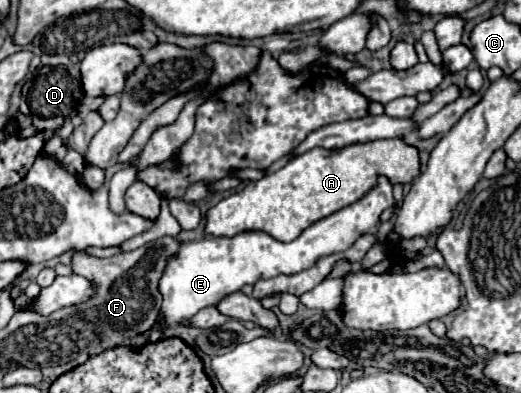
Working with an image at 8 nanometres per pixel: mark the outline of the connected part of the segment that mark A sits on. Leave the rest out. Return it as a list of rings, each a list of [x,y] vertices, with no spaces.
[[[404,139],[356,143],[338,151],[316,147],[314,151],[290,159],[276,173],[258,181],[248,181],[240,191],[210,207],[206,211],[204,233],[212,237],[234,237],[244,231],[264,231],[278,241],[292,241],[312,223],[366,195],[366,191],[374,187],[378,175],[386,175],[392,183],[416,179],[420,175],[418,151]]]

